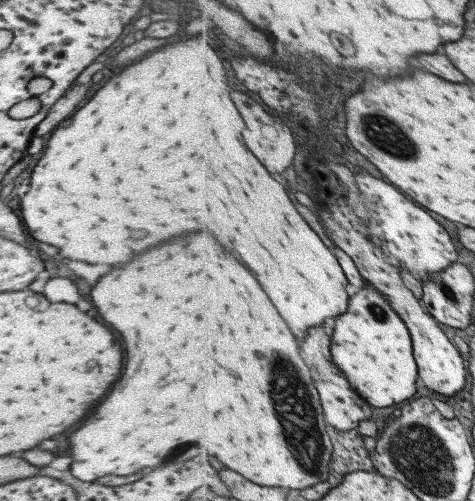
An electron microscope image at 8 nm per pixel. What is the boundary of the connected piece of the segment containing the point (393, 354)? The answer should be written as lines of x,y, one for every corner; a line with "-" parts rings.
371,283
352,295
349,312
337,320
337,332
333,336
335,362
347,374
353,388
363,398
369,398
369,402
377,408
387,408
387,406
405,402
405,400
409,400
417,394
419,366
417,366
417,360
415,360
415,346
413,346
414,340
411,338
411,334
411,329
407,328
405,320
401,320
397,309
385,297
385,293

